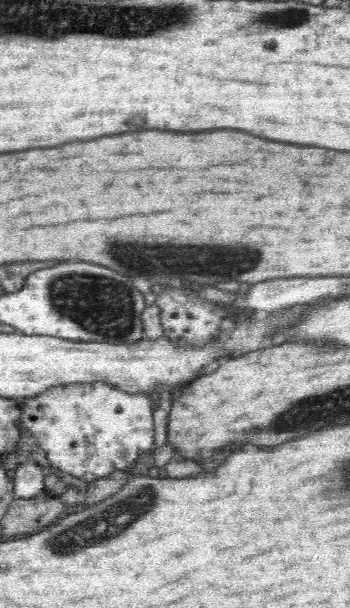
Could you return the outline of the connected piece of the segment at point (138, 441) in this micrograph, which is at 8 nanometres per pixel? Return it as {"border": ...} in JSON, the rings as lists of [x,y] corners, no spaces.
{"border":[[[109,381],[55,385],[34,398],[26,398],[22,404],[22,426],[36,438],[39,448],[45,452],[49,463],[66,474],[75,475],[86,483],[106,478],[116,470],[128,470],[142,452],[153,448],[154,422],[152,402],[148,393],[130,393]]]}

